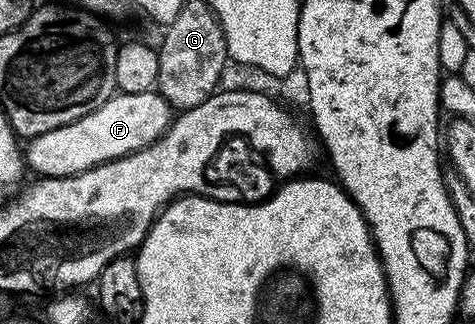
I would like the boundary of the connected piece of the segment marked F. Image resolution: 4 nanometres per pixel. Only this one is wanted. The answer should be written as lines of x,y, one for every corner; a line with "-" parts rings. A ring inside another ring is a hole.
156,90
130,95
115,93
99,109
59,129
51,129
35,139
28,140
23,158
41,177
78,175
81,171
130,155
151,145
168,129
170,122
169,102
157,94

